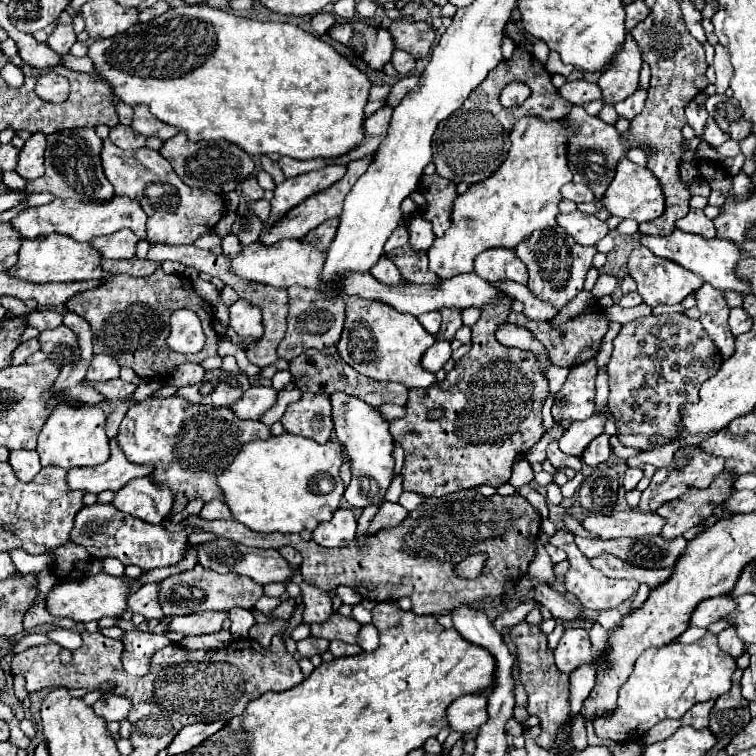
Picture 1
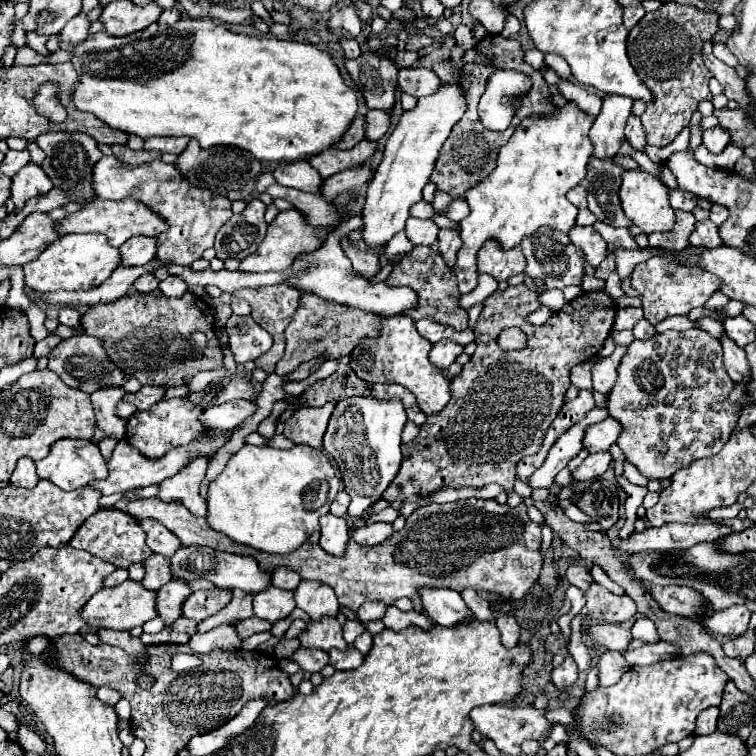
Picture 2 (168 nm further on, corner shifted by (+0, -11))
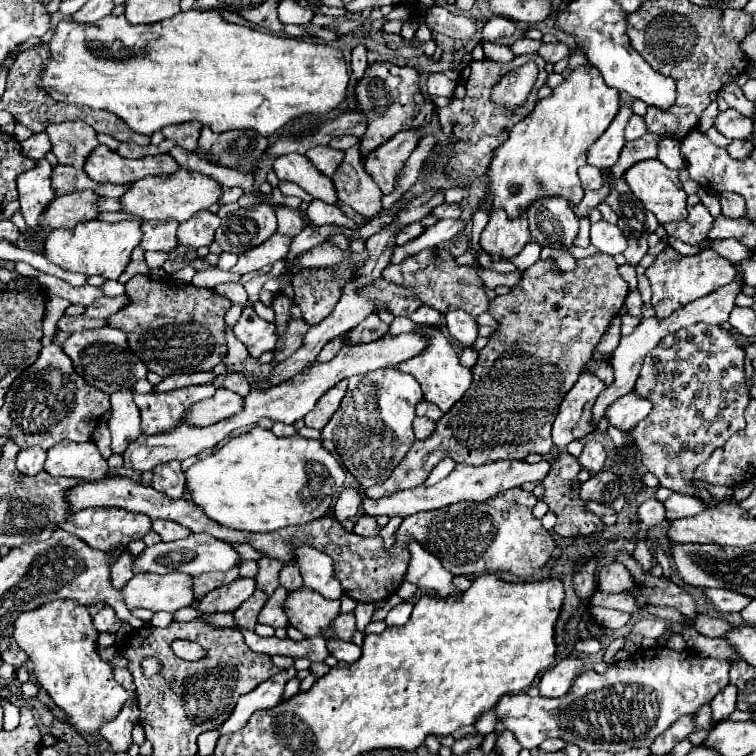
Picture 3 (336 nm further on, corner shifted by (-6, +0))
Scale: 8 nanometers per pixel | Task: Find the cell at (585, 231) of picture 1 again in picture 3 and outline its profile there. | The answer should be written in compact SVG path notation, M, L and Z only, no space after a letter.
M599 220L599 222L591 224L591 244L597 246L601 252L609 254L609 256L625 252L623 232L617 226L607 224L605 220Z

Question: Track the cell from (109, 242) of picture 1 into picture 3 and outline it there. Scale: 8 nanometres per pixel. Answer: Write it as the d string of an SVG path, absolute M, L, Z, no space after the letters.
M145 220L141 224L143 240L141 248L143 250L171 250L177 246L175 240L175 230L179 222L157 222L157 220Z

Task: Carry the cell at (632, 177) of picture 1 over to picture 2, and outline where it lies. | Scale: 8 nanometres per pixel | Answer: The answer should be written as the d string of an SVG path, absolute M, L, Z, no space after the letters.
M625 171L619 197L625 215L647 235L671 231L675 209L669 205L669 191L659 177L645 171Z

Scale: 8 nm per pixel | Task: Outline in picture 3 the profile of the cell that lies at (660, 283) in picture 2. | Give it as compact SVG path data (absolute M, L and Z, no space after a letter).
M669 246L657 254L655 262L645 270L645 276L651 282L651 290L653 290L651 304L653 304L655 316L667 318L671 316L671 312L683 308L691 300L703 298L715 288L721 288L723 284L731 284L737 276L737 270L729 260L721 258L713 250L701 250L699 254L693 254L693 256L681 256L677 250Z

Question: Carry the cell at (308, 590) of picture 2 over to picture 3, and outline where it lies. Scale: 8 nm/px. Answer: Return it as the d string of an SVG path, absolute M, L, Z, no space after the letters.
M303 546L303 548L299 548L299 556L295 558L295 564L301 570L305 588L315 590L321 596L327 596L329 600L341 598L341 594L343 594L341 584L335 578L331 558L325 556L325 552Z

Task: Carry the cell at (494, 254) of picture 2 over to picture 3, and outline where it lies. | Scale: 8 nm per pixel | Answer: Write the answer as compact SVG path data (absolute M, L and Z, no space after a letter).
M499 210L499 212L491 212L489 222L481 232L479 244L483 246L485 252L511 260L525 248L529 240L531 236L529 236L525 214L519 216L519 220L507 220L507 214Z

